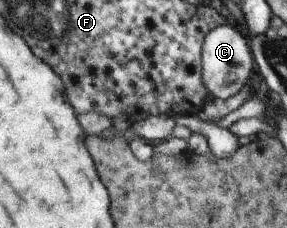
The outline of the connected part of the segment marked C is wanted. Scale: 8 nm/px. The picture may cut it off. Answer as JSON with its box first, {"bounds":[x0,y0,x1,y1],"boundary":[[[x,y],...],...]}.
{"bounds":[201,25,252,98],"boundary":[[[218,25],[204,36],[201,46],[201,79],[211,98],[234,96],[252,77],[252,55],[246,41],[233,25]]]}

